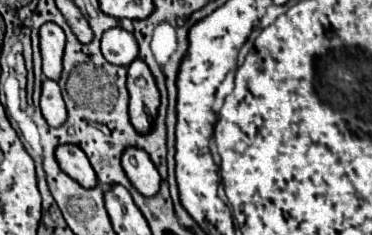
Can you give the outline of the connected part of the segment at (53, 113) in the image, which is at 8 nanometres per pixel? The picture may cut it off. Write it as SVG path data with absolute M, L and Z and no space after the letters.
M54 80L42 82L40 110L42 110L42 114L50 126L60 126L66 120L66 106L62 100L62 92Z

